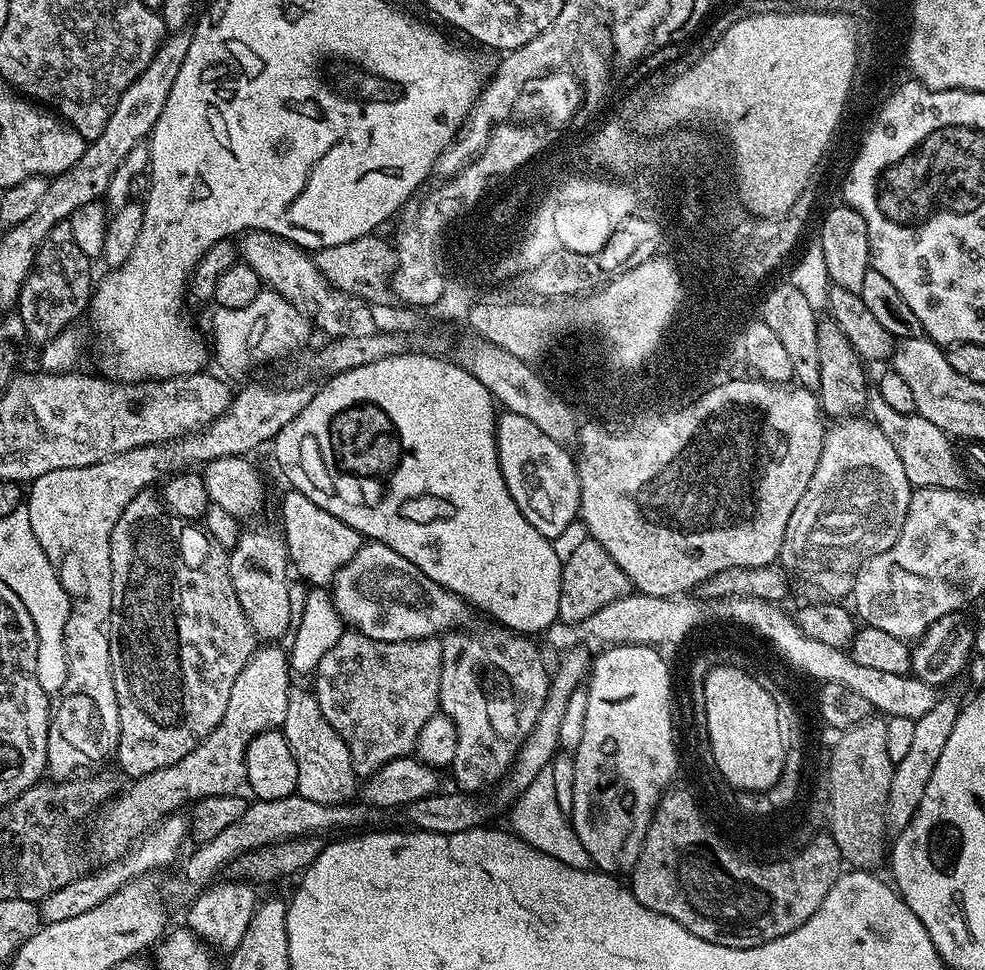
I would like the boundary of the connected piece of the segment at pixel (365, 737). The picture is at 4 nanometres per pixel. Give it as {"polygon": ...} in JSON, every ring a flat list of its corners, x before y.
{"polygon":[[344,630,314,671,314,695,326,722,350,750,357,777,366,778,386,762,415,749,422,726,440,707,440,640,403,640,387,644,355,630]]}

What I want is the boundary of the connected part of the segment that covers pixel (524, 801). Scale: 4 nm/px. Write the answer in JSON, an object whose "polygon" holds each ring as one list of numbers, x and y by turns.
{"polygon":[[551,767,541,770,541,773,534,778,534,782,522,790,511,808,511,831,530,846,534,846,534,850,542,850,542,854,550,854,550,858,558,858,558,862,566,866,587,869,593,867,590,854,586,854,586,846,578,842,578,834,572,829,566,813,558,806,558,798,554,794,554,774]]}

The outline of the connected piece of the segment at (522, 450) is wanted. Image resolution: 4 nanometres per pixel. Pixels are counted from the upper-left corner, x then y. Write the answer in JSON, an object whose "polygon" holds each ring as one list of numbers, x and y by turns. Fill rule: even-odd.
{"polygon":[[507,410,499,413,496,422,496,449,506,490,510,490,510,498,514,498,526,522,543,536,562,534,578,518,580,510,580,479,573,453,571,456,569,449,554,442,554,438,546,438,530,418]]}

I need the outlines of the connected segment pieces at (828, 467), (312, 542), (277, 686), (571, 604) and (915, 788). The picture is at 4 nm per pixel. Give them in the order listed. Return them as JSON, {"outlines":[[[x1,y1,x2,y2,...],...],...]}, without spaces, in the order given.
{"outlines":[[[867,415,846,416,829,423,814,478,810,478,810,486,806,486,806,494,802,494,798,506,794,506,794,514,790,514,790,522,786,526,779,559,783,571,788,574,793,572,798,579,817,588,824,595,821,597,847,597,862,565,894,546,902,530,902,522,906,520,913,491,902,461,894,446,890,446,890,438,886,438,886,434,882,434]],[[295,490,288,493,280,500,280,524,284,527,282,539,288,547,288,562,301,581,312,586,328,586,332,583,333,576,350,558,354,558,360,549,362,537,358,530,346,526,342,518,334,518,326,510,322,510,306,494]],[[272,642,257,647,230,689,230,702,226,702,226,714,222,714,222,722,218,722,218,726,214,726,214,730,210,730,210,734,206,734,206,738,198,742,198,746,194,746,194,750,190,750,186,758,133,779,129,783,132,785,121,796,120,793,113,795,112,799,95,813,96,825,92,828,92,848,100,862,111,862,125,856,136,845,136,841,141,840,147,832,151,832,164,817,179,813,183,804,188,806,202,798,239,793,248,779,246,750,250,742,258,734,279,729,284,723,290,687,288,676,290,677,289,653,284,648,282,650]],[[590,538,562,562,558,617,565,624,582,622,582,618,590,618,590,614,602,610,602,606,610,606,610,602,629,595,629,592,630,585,622,566,618,566,618,562,606,554,598,541]],[[937,699,936,704,922,718,918,718,914,726,914,738,906,758,898,762,892,769,890,778,890,798,886,802,887,831,899,834,914,818,918,810,918,802,922,802,922,794,926,794,926,782,930,782,930,774,934,774,934,765,942,755,942,746,946,746,946,738,950,738,950,730,954,730,954,722,958,718,961,705,952,700]]]}

